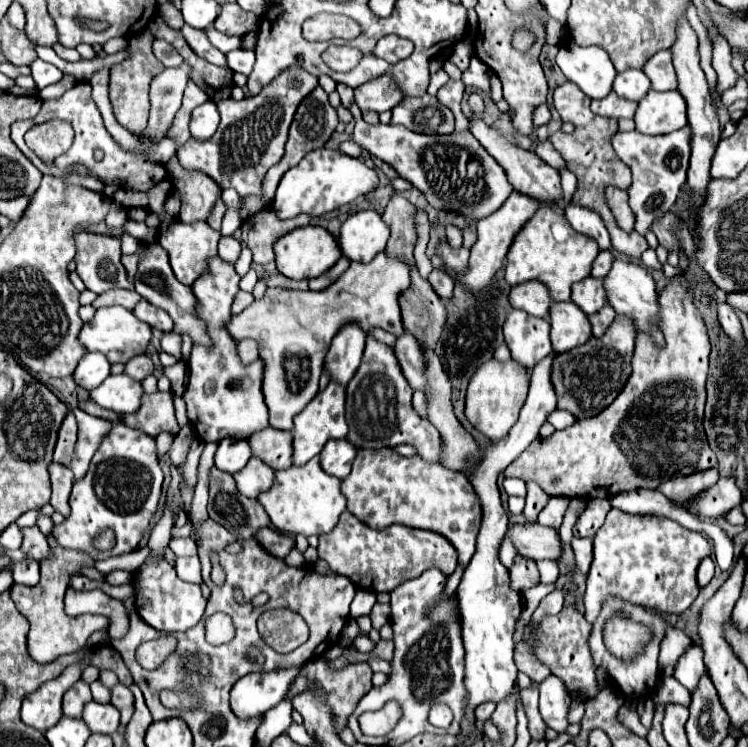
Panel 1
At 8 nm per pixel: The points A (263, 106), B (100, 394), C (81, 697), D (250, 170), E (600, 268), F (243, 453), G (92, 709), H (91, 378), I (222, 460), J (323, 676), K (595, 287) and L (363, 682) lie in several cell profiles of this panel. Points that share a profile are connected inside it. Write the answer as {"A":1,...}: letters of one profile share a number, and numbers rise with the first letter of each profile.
{"A":1,"B":2,"C":3,"D":1,"E":4,"F":5,"G":6,"H":7,"I":5,"J":8,"K":9,"L":8}

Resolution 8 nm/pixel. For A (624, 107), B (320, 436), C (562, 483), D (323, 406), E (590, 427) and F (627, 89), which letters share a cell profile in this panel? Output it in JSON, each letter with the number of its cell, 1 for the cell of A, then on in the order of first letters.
{"A":1,"B":2,"C":3,"D":2,"E":3,"F":4}

